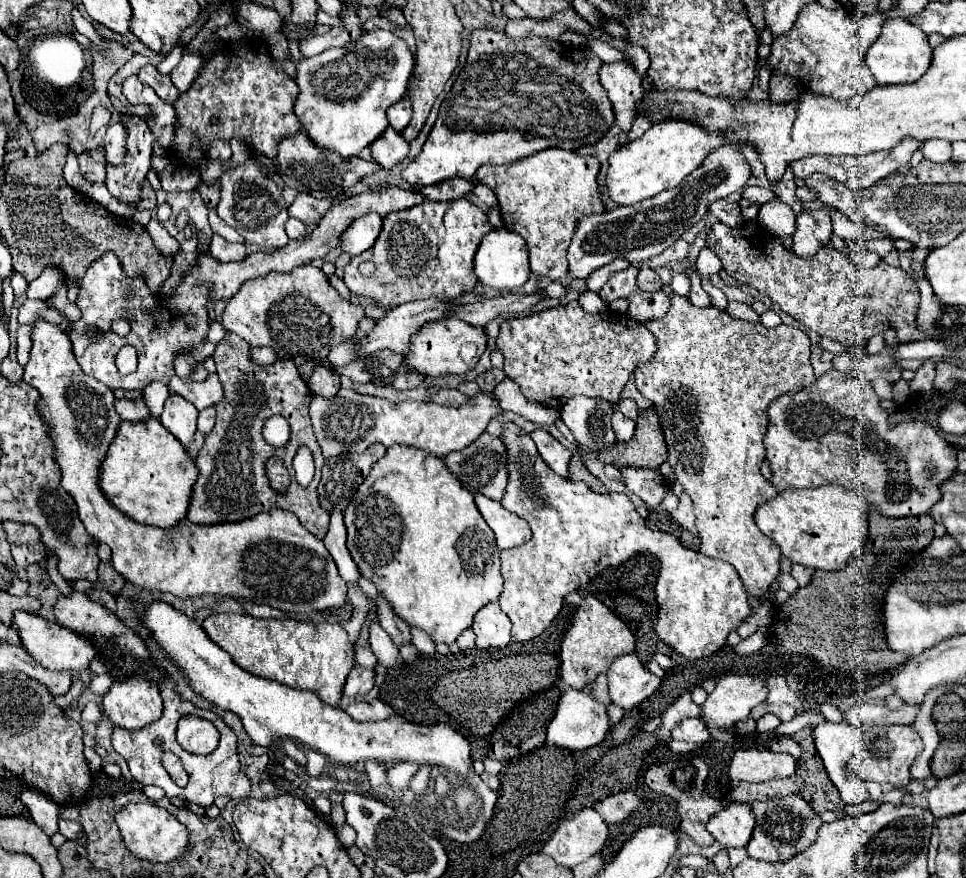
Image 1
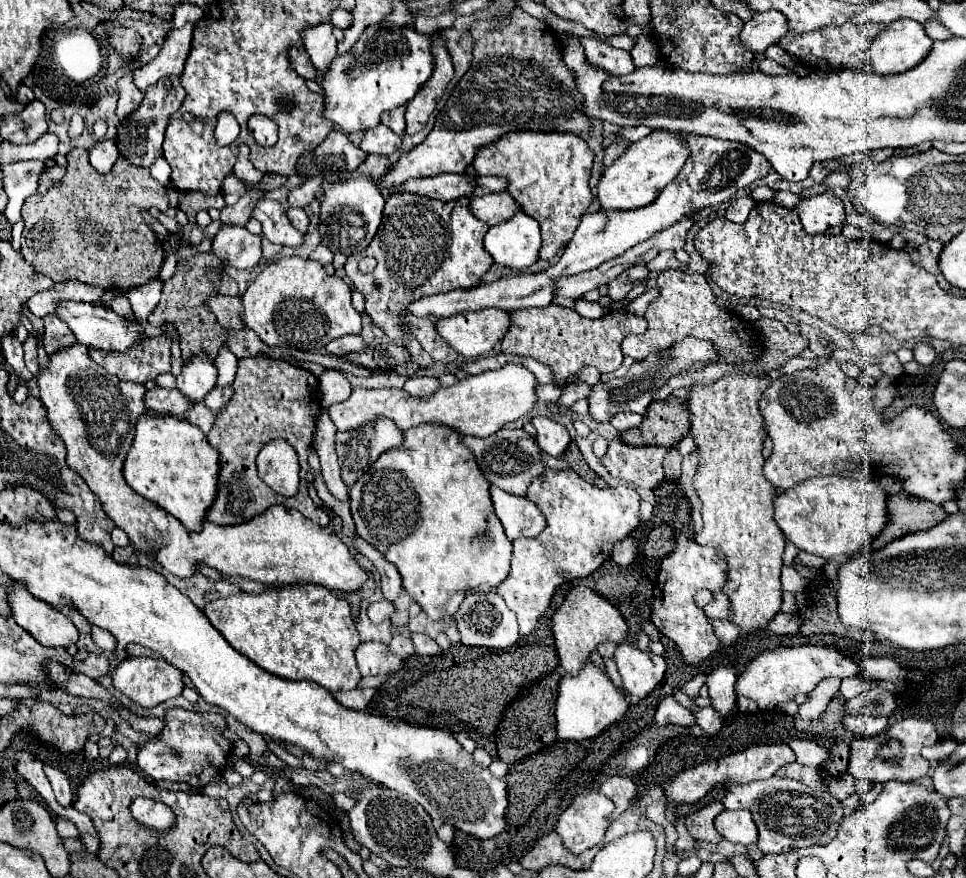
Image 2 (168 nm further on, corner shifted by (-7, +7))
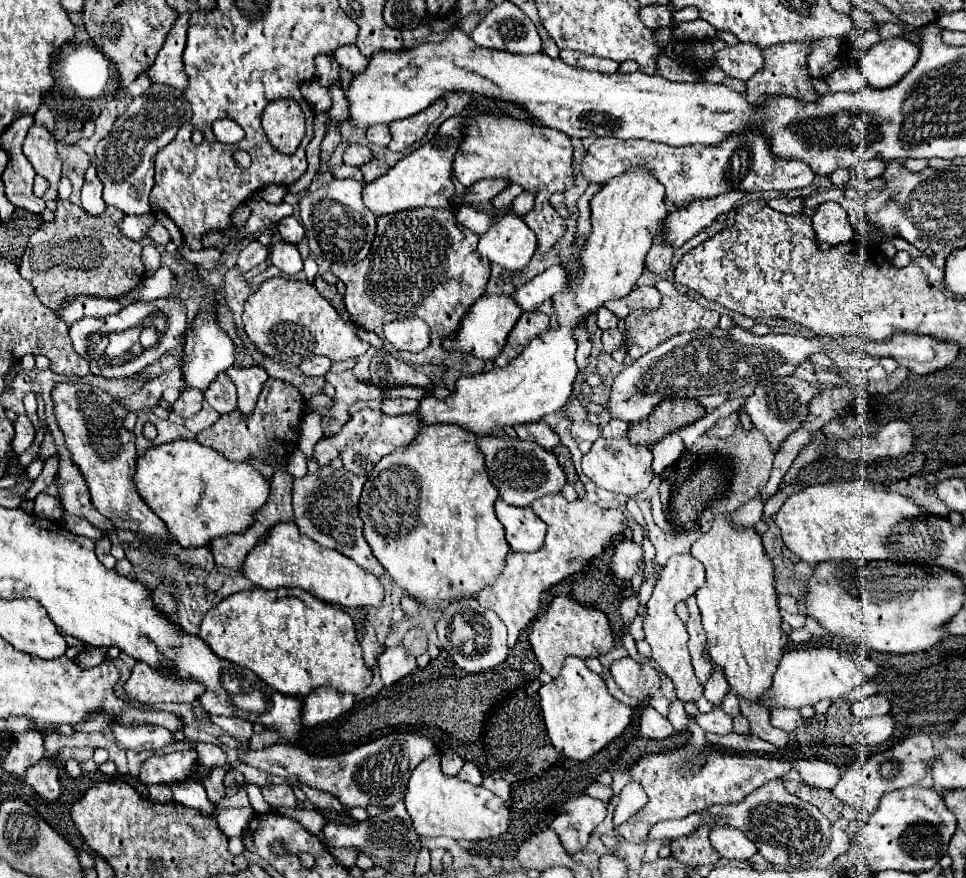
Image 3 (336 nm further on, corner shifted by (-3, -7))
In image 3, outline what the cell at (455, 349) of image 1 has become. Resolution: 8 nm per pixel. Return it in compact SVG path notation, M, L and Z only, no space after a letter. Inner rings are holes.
M482 296L476 300L476 304L472 306L470 312L466 312L466 316L462 318L458 330L454 332L454 336L446 336L442 340L442 346L448 352L464 352L464 354L472 354L480 360L494 360L506 344L506 338L510 334L510 330L514 328L516 320L520 318L522 310L510 300L510 296Z

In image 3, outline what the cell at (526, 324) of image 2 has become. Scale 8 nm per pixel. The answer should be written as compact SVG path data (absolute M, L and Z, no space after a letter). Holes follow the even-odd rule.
M524 312L512 332L508 334L506 348L500 352L500 356L494 360L494 368L506 368L520 352L530 344L534 336L542 336L550 330L548 316L544 312Z

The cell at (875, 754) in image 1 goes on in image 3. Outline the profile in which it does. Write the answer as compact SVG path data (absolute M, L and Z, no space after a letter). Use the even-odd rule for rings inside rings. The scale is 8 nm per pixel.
M920 732L900 744L896 744L890 750L878 752L870 758L852 762L846 766L844 774L840 776L840 782L836 784L836 788L832 790L836 798L840 798L844 804L850 804L866 814L872 814L878 808L878 802L882 798L882 794L892 792L892 790L900 790L912 784L918 784L926 772L928 772L928 764L934 758L934 748L932 748L932 740L928 734Z

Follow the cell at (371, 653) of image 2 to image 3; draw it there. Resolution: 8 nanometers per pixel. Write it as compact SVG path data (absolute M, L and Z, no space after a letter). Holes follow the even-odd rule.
M392 646L386 648L378 656L378 670L384 686L392 686L404 676L412 674L416 670L416 658L404 648L404 646Z

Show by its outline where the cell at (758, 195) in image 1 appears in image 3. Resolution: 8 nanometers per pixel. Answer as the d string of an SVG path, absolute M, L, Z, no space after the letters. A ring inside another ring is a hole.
M836 202L820 204L812 214L812 228L814 228L816 238L832 246L854 240L854 232L846 216L848 214Z

